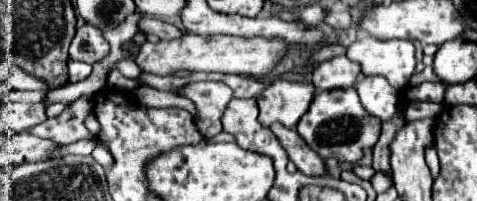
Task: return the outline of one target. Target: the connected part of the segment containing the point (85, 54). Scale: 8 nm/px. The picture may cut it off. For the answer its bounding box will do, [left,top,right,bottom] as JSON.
[70,25,110,63]

